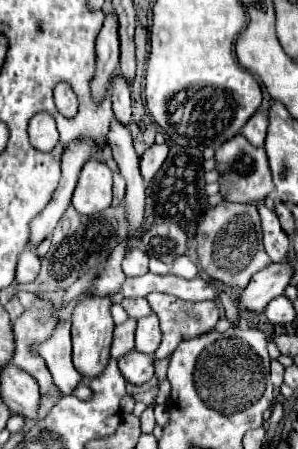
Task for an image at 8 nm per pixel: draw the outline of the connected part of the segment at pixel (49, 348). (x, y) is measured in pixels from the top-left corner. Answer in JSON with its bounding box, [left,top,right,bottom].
[36,316,82,394]

